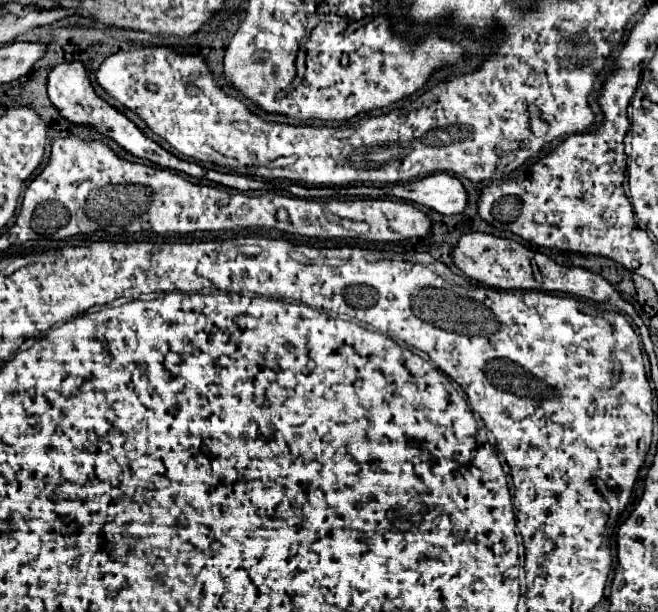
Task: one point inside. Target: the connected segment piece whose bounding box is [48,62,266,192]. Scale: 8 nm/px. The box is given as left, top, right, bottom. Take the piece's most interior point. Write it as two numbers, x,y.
69,90

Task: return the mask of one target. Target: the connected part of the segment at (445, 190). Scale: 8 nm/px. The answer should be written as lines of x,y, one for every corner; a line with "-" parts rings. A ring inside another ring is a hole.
439,172
428,175
424,178
416,180
416,182
408,182
408,184
394,184
394,186
346,186
346,188
338,188
336,194
342,196
368,196
368,198
382,198
382,196
394,196
400,200
408,200
408,202
416,202
422,204
438,214
460,214
466,208
466,190
462,186
462,182
452,176
452,174
-
436,180
436,182
432,182

